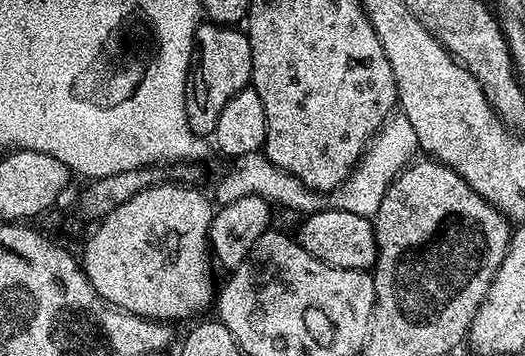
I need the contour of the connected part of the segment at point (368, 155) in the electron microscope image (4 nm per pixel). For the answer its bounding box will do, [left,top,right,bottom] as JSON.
[329,115,419,218]

